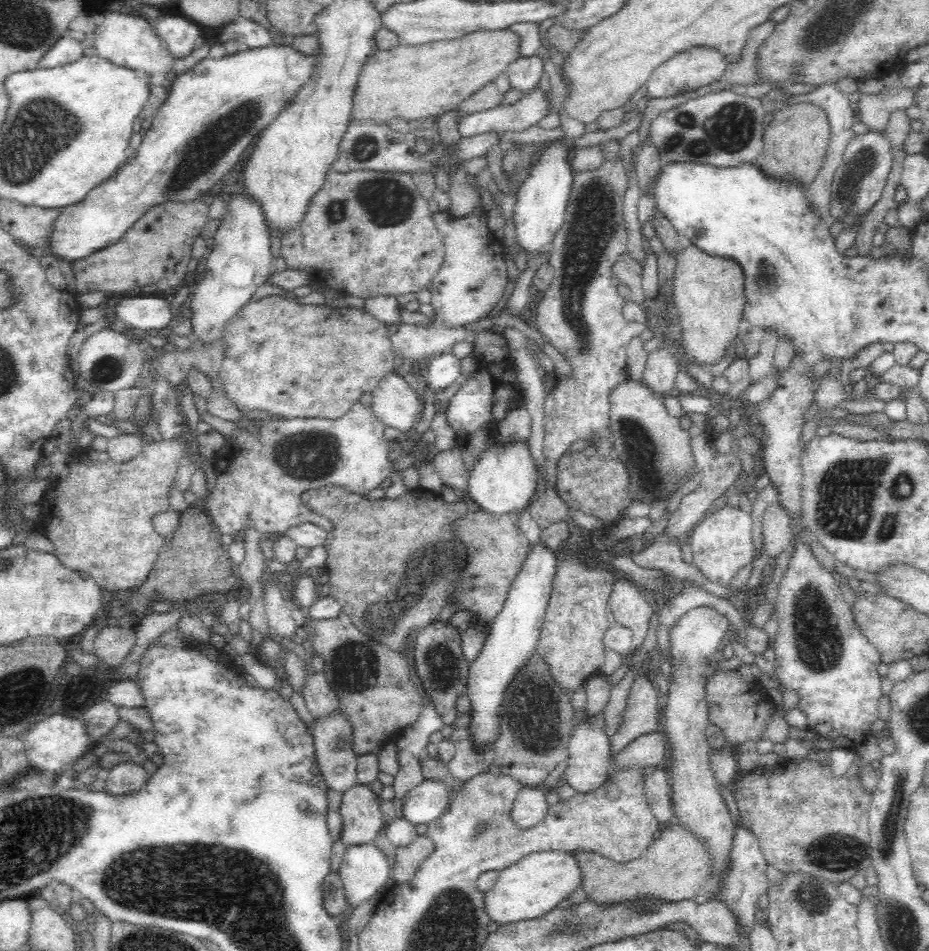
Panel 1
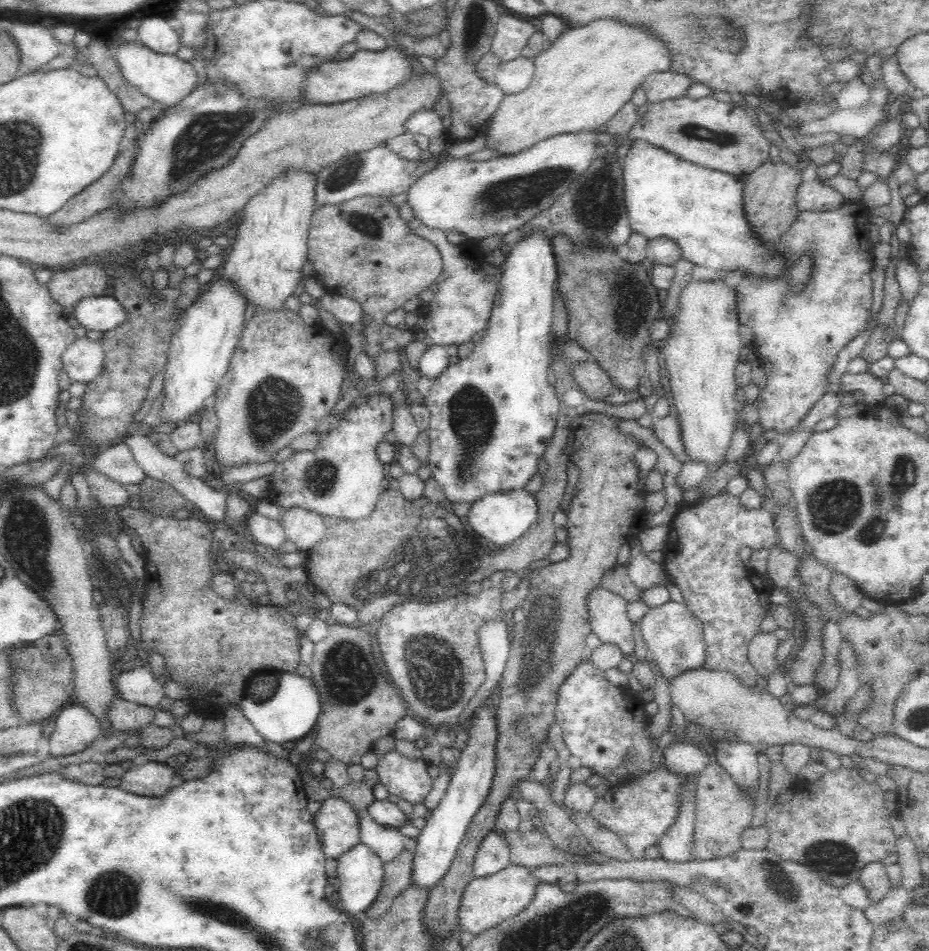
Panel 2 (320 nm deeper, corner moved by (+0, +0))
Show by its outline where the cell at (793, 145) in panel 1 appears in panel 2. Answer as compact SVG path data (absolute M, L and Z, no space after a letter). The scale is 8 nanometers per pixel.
M774 151L762 166L758 166L754 172L742 178L744 181L744 209L746 209L750 223L762 235L764 241L779 242L792 223L802 215L796 205L796 194L802 184L800 164L796 164L796 166L786 164Z

